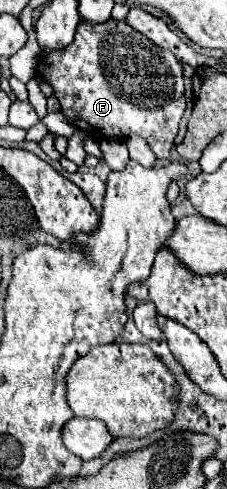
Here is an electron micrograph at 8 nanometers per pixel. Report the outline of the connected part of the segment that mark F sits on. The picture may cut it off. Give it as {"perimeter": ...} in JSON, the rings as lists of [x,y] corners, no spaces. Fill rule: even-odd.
{"perimeter":[[[81,22],[71,46],[41,54],[39,76],[55,90],[61,112],[73,126],[93,138],[121,138],[139,134],[159,160],[169,160],[187,100],[183,64],[167,50],[155,46],[127,22]]]}

